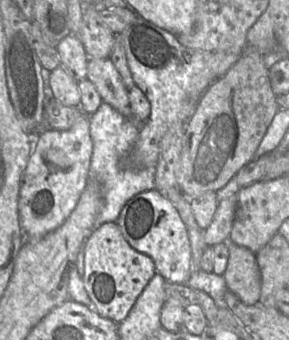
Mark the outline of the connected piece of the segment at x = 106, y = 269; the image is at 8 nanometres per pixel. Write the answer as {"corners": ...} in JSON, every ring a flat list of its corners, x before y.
{"corners":[[115,222,93,229,83,243,84,274,82,281,96,313,119,324,130,312,136,299,156,274,153,260,133,249]]}

